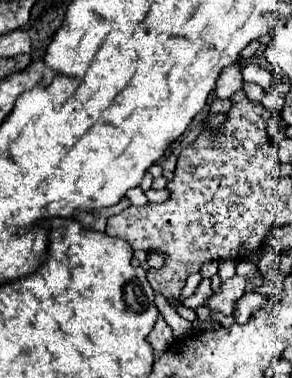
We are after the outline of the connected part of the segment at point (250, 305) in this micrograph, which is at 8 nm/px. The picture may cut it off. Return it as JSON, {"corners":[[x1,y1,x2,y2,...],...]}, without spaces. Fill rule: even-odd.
{"corners":[[245,292,237,301,237,308,233,312,235,322,237,324,246,324,251,315,264,305,265,298,261,294,257,294,257,292]]}

